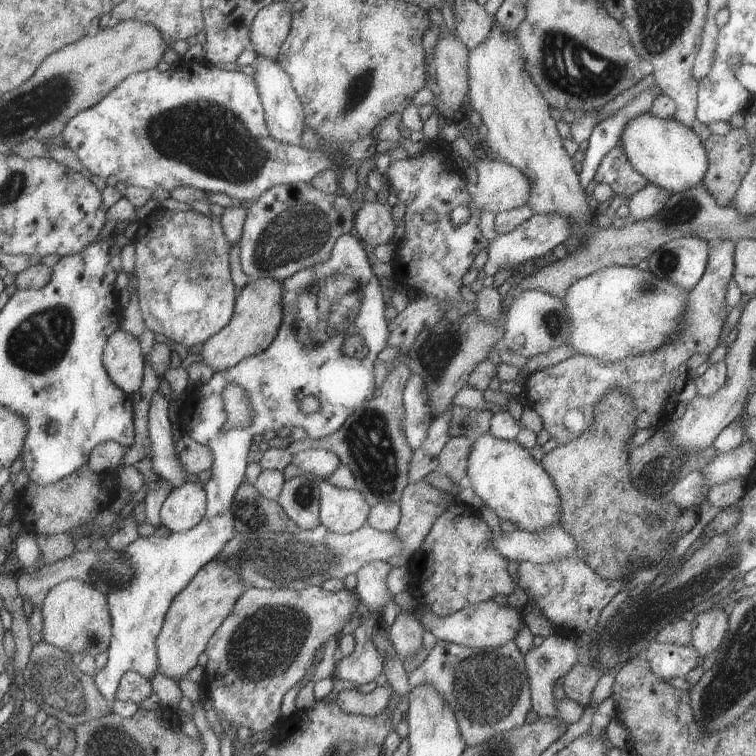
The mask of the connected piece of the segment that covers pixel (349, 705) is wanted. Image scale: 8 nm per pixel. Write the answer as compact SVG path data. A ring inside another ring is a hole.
M385 682L385 684L381 686L375 686L374 689L368 693L357 692L357 690L341 690L341 692L337 694L335 702L337 702L337 706L340 706L343 709L343 712L346 712L347 714L371 717L386 709L391 693L392 688L389 686L389 682Z

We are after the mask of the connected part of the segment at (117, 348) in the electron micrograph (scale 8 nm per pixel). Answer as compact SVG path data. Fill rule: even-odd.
M113 332L105 342L101 360L109 378L125 394L132 395L141 386L146 361L135 336Z

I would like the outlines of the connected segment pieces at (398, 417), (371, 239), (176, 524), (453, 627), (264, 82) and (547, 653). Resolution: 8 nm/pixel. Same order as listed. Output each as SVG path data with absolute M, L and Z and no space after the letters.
M405 361L392 367L382 383L379 394L357 406L343 422L343 426L320 439L304 439L292 441L288 450L293 455L296 452L311 449L325 449L333 452L345 465L354 478L354 489L361 494L369 506L380 502L396 502L401 500L403 489L407 486L407 470L409 470L408 442L403 432L402 392L410 375Z
M377 200L363 201L357 205L354 216L353 233L363 244L375 247L378 244L393 242L394 221L390 215L391 207L380 204Z
M188 482L175 487L159 509L160 524L170 532L185 532L203 518L206 496L201 483Z
M491 600L467 605L456 610L449 616L439 618L429 610L429 606L421 612L420 621L427 631L435 638L445 642L453 642L465 646L465 648L492 649L511 642L518 630L525 625L522 618L522 609L513 608L509 604L500 605Z
M256 56L251 65L254 69L252 77L257 85L259 100L264 110L264 121L269 134L279 142L299 145L299 136L301 136L304 124L304 112L287 73L279 66L277 60L269 60L265 56Z
M560 632L547 636L539 646L536 648L531 647L524 655L532 709L537 714L537 718L551 720L551 718L559 717L555 708L557 700L553 697L552 686L555 685L557 678L565 676L571 666L577 663L577 655L577 646L575 646L574 637L568 634L561 634Z

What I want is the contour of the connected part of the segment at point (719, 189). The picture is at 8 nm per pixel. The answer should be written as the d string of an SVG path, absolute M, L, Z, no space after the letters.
M744 127L730 129L724 135L709 135L702 141L706 150L708 166L700 183L709 192L709 196L717 202L721 208L729 207L733 202L733 196L737 194L737 188L741 186L741 179L747 174L747 170L753 162L753 146Z

